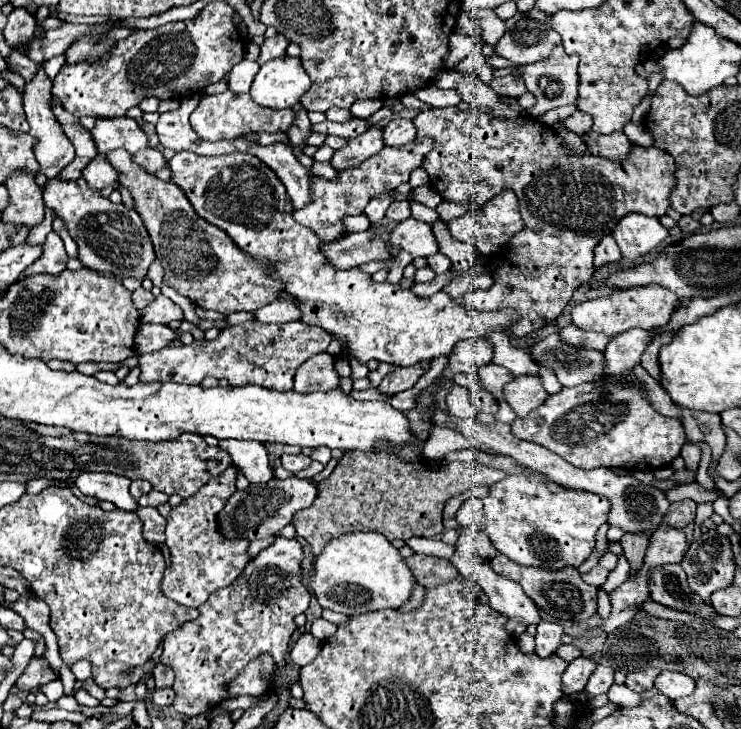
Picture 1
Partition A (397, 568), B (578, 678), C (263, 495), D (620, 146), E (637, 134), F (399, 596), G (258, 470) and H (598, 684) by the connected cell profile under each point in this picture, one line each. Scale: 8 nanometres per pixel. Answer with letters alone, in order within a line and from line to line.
A F
B
C
D
E
G
H

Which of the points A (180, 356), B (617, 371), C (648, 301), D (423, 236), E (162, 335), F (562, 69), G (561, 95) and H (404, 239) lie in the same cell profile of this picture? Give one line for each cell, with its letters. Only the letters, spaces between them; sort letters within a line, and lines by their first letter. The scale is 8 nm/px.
A
B
C
D H
E
F G

